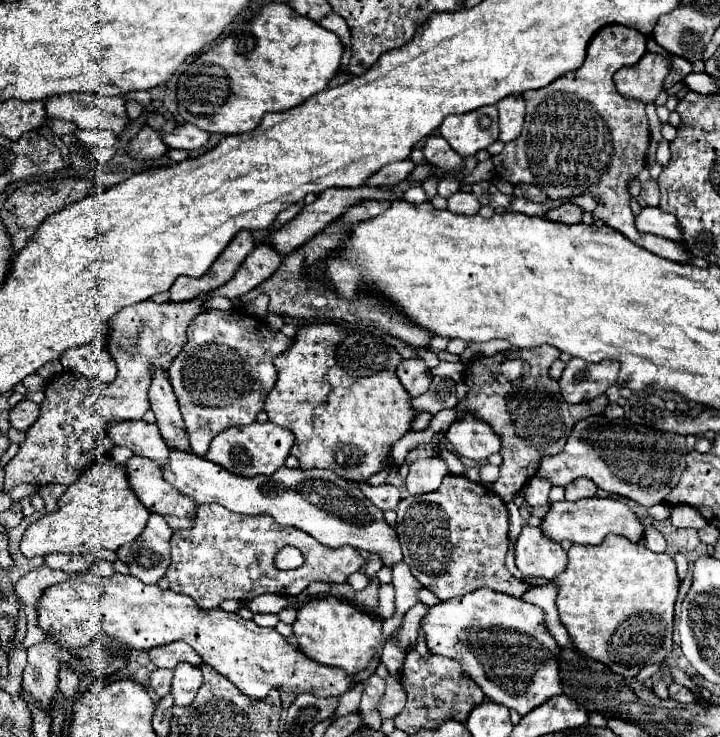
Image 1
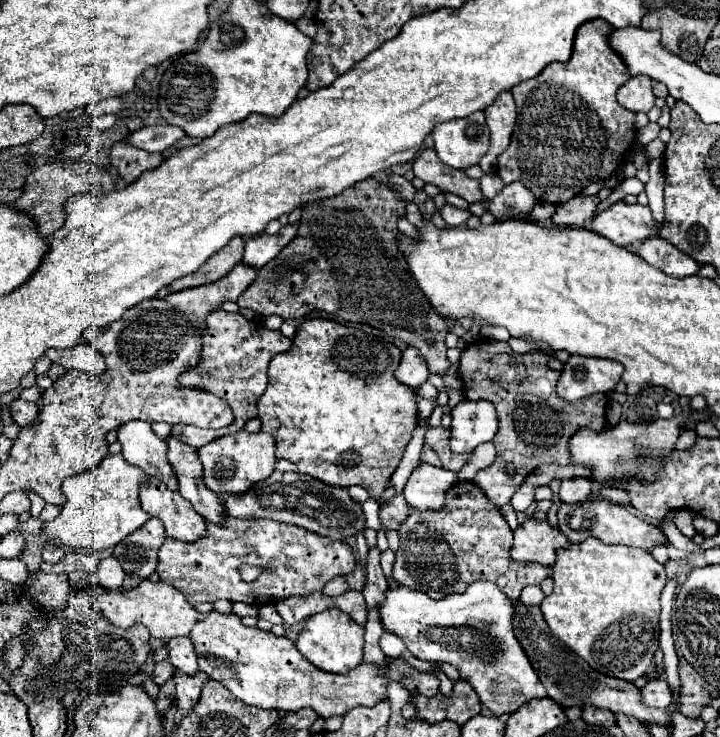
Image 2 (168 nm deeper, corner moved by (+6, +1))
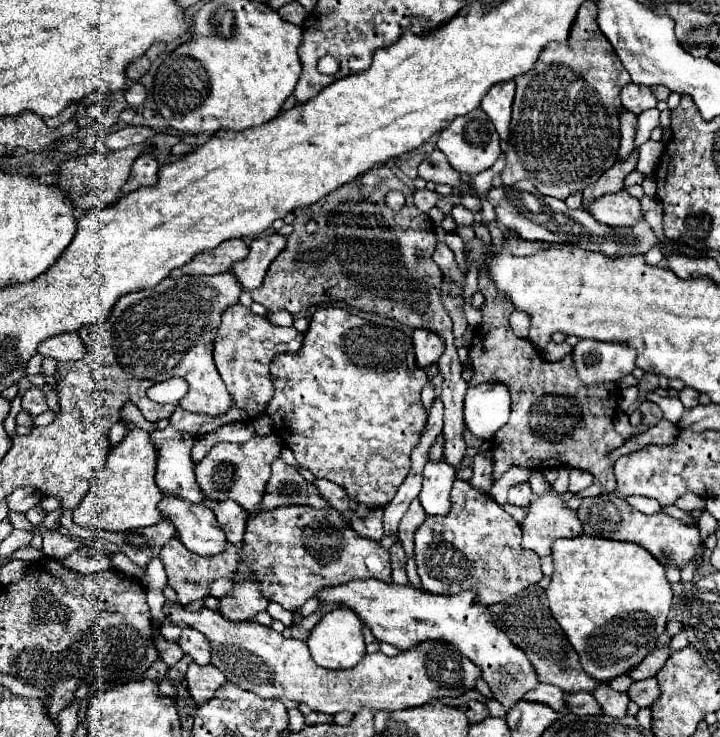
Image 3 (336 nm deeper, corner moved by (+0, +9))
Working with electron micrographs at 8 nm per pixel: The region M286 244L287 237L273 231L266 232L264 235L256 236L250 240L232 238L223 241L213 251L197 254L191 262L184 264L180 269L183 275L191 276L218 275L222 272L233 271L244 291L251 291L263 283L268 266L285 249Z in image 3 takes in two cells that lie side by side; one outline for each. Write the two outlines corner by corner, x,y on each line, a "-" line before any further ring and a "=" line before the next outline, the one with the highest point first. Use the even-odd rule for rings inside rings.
273,231
249,240
249,254
234,262
231,268
244,291
254,290
263,283
268,266
285,249
287,237
=
232,238
223,241
219,247
207,253
197,254
191,262
181,267
183,275
218,275
231,271
234,262
243,260
249,254
249,240

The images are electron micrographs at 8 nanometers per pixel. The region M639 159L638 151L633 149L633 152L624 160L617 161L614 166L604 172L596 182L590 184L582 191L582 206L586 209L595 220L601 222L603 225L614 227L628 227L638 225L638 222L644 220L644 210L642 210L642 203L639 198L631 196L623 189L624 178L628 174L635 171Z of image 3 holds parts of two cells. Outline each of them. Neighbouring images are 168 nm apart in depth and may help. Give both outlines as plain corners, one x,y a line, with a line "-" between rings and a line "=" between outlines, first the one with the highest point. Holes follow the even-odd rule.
633,149
633,152
631,152
624,161
617,161
616,164
604,172
596,182
587,186
587,188
582,191
583,208
591,202
599,200
602,196
622,190
624,178
626,178
630,172
635,171
638,159
638,151
=
625,189
602,196
585,207
595,220
603,225
628,227
644,220
644,210
639,198
631,196

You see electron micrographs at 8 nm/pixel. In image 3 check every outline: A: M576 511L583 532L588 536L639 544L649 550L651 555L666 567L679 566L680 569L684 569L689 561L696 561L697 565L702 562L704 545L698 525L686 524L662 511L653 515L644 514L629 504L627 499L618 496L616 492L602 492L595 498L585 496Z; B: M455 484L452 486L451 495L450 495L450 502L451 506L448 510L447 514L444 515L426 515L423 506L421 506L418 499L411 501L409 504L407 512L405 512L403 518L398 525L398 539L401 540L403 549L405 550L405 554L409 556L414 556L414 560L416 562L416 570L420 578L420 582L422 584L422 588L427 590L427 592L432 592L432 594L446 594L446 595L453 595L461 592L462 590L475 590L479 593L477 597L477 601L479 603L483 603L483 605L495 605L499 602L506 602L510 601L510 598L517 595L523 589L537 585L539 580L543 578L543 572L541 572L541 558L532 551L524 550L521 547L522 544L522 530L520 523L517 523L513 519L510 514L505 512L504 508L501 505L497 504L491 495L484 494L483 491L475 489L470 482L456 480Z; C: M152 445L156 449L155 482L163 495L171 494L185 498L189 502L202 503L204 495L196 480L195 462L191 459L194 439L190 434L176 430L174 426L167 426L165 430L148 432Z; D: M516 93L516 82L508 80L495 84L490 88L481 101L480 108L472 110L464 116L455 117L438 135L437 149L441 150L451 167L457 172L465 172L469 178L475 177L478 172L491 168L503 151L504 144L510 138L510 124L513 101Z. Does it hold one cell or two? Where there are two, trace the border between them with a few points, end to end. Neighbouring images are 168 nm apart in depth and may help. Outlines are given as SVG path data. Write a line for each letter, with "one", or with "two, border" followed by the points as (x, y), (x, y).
A: one
B: two, border (426, 515), (414, 531), (414, 555)
C: one
D: two, border (480, 108), (494, 125), (501, 145)

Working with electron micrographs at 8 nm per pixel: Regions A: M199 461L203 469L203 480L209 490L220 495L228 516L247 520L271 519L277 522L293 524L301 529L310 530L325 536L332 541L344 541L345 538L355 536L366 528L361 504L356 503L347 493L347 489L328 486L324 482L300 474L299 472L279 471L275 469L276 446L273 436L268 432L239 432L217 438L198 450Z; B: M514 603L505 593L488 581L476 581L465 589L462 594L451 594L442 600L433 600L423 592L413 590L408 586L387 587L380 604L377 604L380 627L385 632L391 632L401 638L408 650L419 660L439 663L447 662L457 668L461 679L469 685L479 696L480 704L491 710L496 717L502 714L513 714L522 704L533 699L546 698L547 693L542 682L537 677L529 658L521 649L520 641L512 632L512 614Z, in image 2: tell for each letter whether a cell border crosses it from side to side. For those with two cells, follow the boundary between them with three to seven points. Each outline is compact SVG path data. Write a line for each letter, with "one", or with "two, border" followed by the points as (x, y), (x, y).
A: two, border (275, 470), (239, 495), (220, 495)
B: one

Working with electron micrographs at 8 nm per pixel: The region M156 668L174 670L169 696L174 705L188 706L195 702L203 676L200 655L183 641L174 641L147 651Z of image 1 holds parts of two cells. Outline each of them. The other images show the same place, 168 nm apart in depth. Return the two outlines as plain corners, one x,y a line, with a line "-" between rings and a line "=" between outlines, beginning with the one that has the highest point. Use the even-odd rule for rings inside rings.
174,641
163,646
155,647
147,651
151,663
156,668
174,670
180,662
187,662
191,666
200,666
200,655
183,641
=
180,662
174,668
174,676
169,696
174,705
188,706
195,702
198,689
202,686
203,676
200,666

